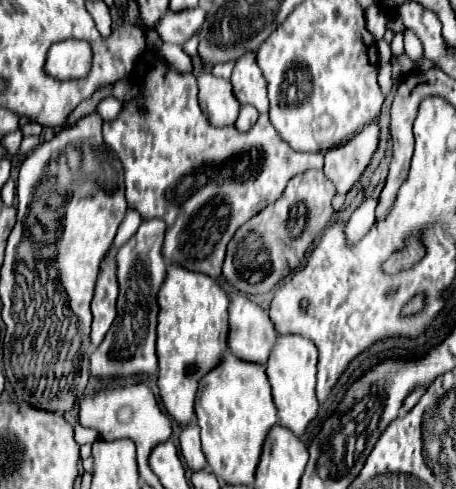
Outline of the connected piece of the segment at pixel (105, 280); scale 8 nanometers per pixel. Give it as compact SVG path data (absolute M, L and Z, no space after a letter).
M115 250L105 256L105 264L101 268L101 276L95 286L95 296L91 302L93 312L93 326L91 326L91 344L97 348L105 338L107 330L115 320L115 300L119 294L117 276L115 276Z

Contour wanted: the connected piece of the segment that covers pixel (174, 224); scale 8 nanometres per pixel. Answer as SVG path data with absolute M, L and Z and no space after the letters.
M147 50L141 56L139 66L133 68L133 74L131 78L139 86L141 96L125 104L115 120L103 122L103 140L119 154L123 166L127 168L127 208L137 210L143 220L165 220L167 230L161 248L165 260L187 270L207 274L211 278L219 278L225 248L233 238L235 230L249 218L253 218L257 212L261 212L261 208L265 208L269 202L279 198L291 176L309 168L323 168L323 154L305 154L291 150L291 146L279 138L267 114L261 114L257 124L247 132L239 132L235 126L211 126L197 102L195 76L181 74L175 68L167 66L155 50Z

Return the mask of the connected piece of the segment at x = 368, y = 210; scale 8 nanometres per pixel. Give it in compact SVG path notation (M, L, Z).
M367 196L361 206L353 212L353 216L349 218L347 224L347 240L357 240L365 234L367 228L371 228L371 224L375 222L375 208L377 208L377 200L373 196Z

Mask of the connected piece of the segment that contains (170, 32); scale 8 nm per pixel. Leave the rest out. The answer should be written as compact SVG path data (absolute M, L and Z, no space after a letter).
M203 6L183 10L183 12L167 12L159 24L157 24L157 34L161 36L163 42L183 46L205 22L207 10Z

